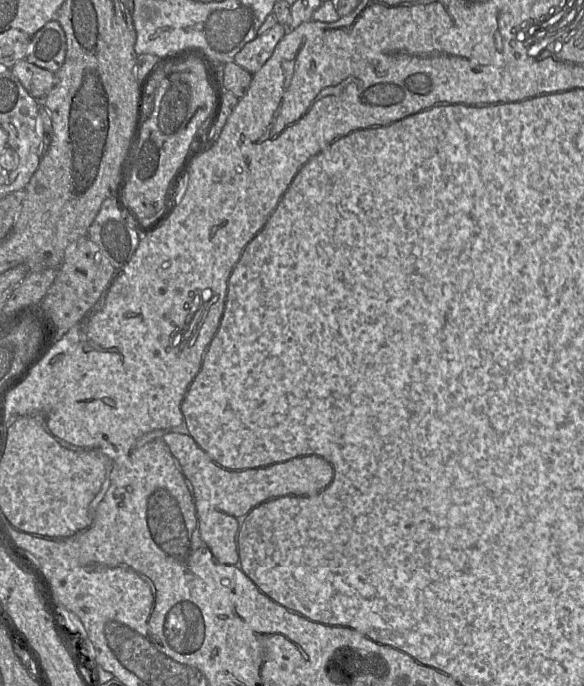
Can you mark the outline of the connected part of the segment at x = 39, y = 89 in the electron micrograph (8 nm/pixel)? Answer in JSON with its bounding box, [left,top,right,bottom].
[11,59,55,99]

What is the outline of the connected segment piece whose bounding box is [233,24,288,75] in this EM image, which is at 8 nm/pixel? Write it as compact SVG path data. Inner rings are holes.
M276 24L265 34L248 42L234 57L233 62L255 74L271 57L275 47L287 32L287 27Z

